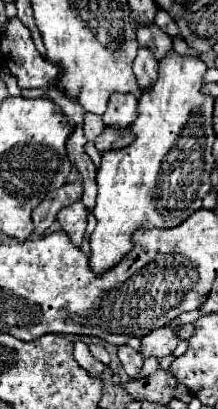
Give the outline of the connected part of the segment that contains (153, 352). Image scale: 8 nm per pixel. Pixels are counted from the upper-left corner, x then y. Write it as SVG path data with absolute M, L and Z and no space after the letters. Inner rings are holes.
M163 326L159 330L153 330L151 334L145 334L141 338L143 346L141 346L139 352L145 358L149 358L149 356L161 358L161 356L171 354L177 348L179 340L181 340L179 338L179 330L181 330L181 326Z

